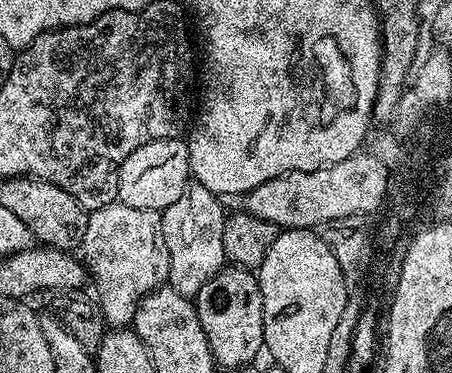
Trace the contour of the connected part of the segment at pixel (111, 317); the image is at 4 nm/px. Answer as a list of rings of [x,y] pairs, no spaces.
[[[113,202],[88,212],[86,234],[82,234],[78,252],[86,265],[91,283],[92,280],[96,283],[96,292],[100,295],[98,307],[104,315],[105,325],[113,329],[131,325],[140,305],[140,299],[151,294],[155,288],[163,288],[168,284],[170,254],[166,246],[166,238],[162,238],[162,215],[154,210],[134,210],[134,206]]]

